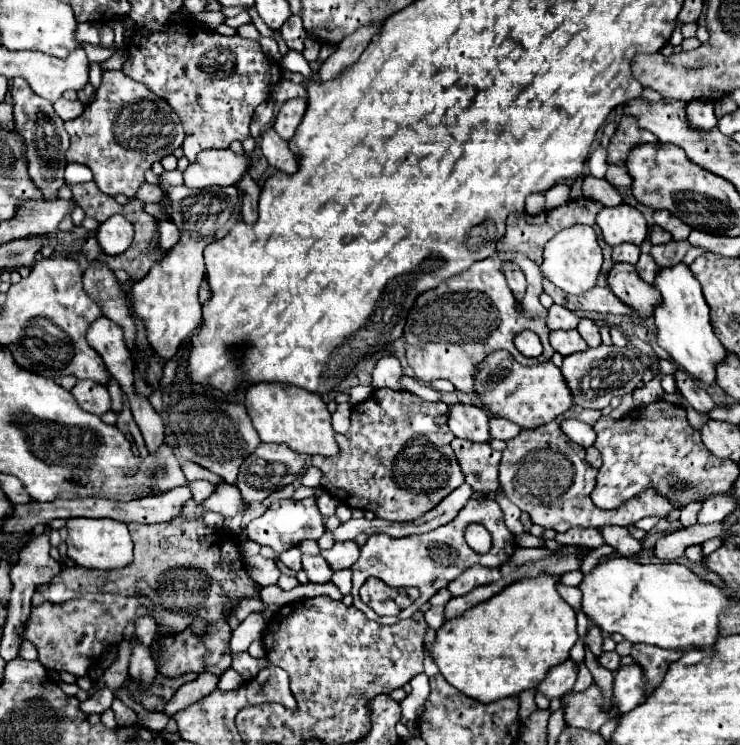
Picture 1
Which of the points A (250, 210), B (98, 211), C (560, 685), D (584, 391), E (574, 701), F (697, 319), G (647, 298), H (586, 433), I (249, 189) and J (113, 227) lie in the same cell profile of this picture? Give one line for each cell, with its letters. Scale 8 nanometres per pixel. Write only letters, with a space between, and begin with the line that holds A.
A I
B
C
D
E
F
G
H
J

